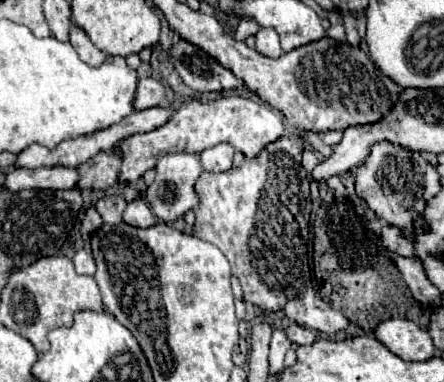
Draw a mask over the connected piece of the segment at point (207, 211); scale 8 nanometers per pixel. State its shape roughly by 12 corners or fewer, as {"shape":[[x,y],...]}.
{"shape":[[287,136],[203,172],[193,234],[245,302],[347,330],[311,284],[309,180]]}

